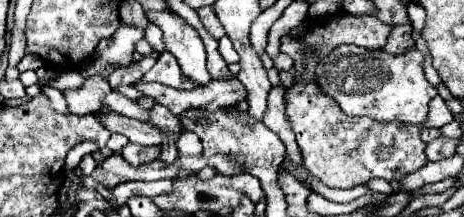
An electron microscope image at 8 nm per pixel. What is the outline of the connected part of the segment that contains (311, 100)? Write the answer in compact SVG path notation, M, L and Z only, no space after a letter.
M315 82L293 84L287 90L287 116L297 136L297 144L299 144L305 168L329 188L353 188L383 176L387 182L391 182L391 178L403 180L403 176L409 176L411 172L427 164L427 156L425 156L427 144L421 140L421 130L423 130L421 126L399 124L399 122L379 124L377 120L371 120L371 118L351 118L345 112L341 112L339 104L335 104L331 96L323 94L323 90L319 90Z

